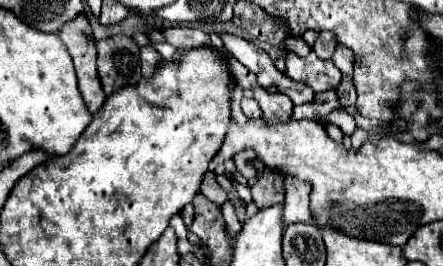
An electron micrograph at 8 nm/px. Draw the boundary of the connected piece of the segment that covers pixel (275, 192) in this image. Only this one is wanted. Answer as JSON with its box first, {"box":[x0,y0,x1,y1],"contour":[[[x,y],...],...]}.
{"box":[252,171,284,209],"contour":[[[266,171],[252,187],[252,199],[258,209],[266,209],[266,205],[282,205],[284,201],[284,175]]]}

